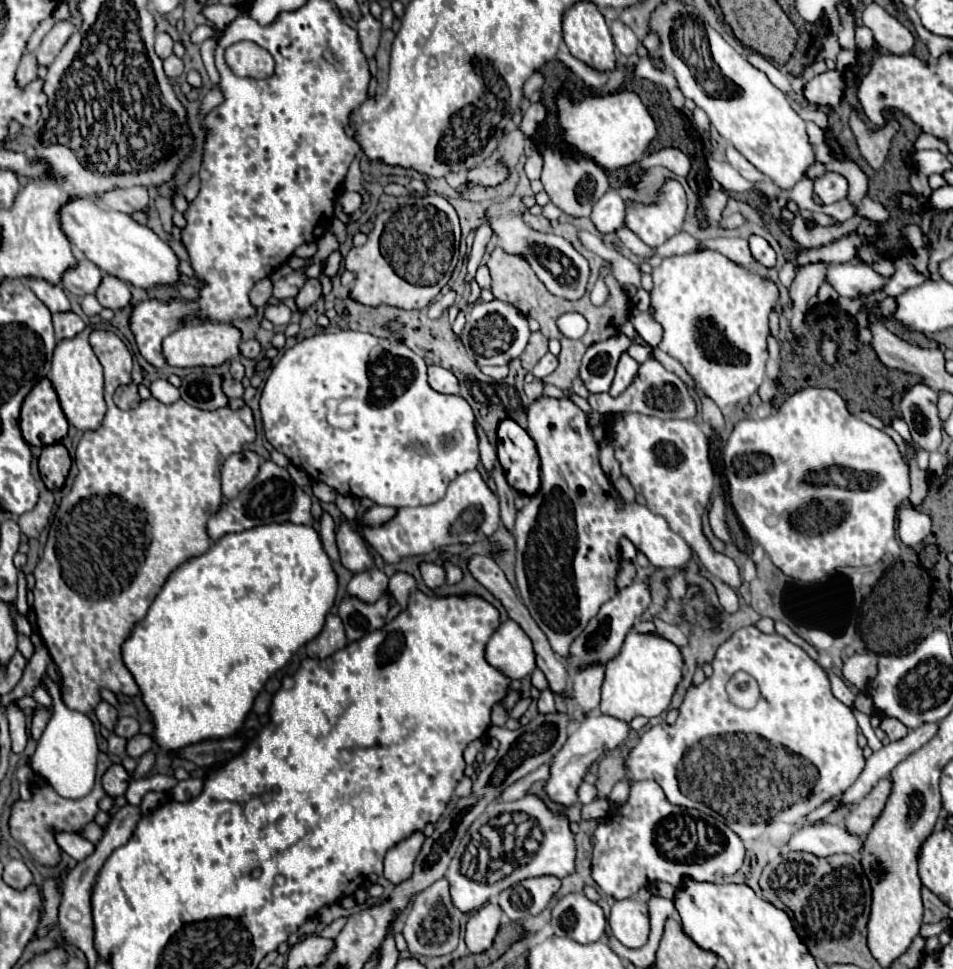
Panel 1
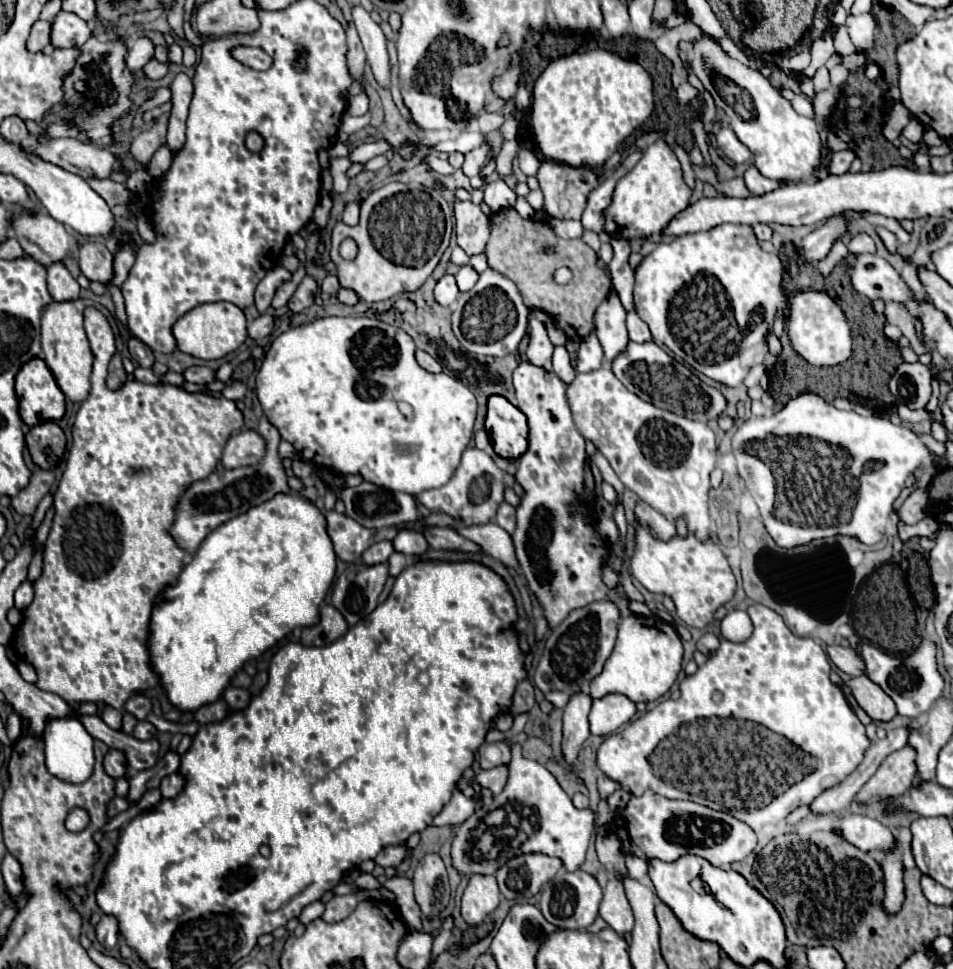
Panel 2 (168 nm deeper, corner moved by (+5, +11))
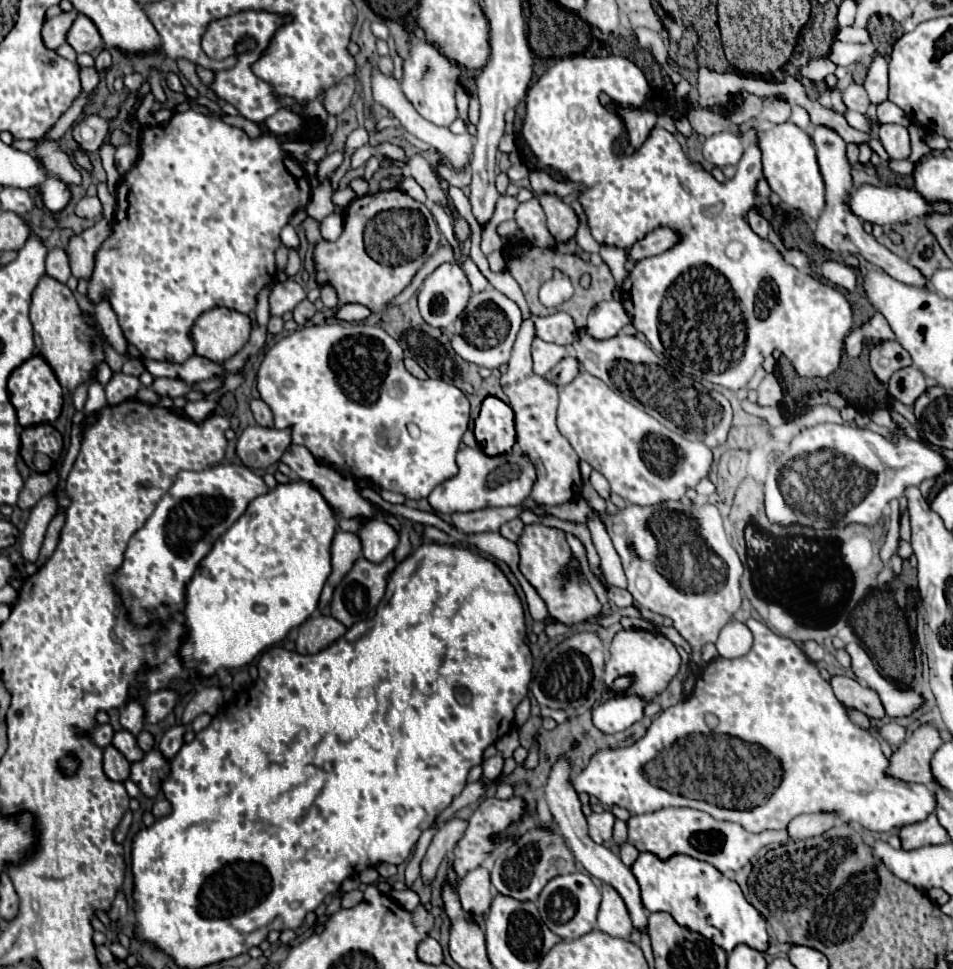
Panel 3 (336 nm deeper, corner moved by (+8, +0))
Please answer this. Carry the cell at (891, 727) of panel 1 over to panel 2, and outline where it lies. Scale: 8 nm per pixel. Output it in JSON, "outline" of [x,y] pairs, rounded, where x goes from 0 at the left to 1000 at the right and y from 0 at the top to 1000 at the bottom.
{"outline":[[[898,698],[890,704],[894,710],[894,716],[902,731],[919,745],[934,745],[940,739],[940,727],[938,722],[917,704],[913,704],[911,698]]]}

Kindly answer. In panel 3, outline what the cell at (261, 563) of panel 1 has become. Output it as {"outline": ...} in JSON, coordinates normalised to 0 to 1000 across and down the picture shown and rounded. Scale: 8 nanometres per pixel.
{"outline":[[[324,496],[293,498],[282,509],[265,515],[259,527],[226,558],[196,606],[194,641],[198,645],[198,662],[190,668],[194,688],[209,688],[211,697],[224,697],[230,688],[259,686],[270,674],[293,664],[303,649],[326,637],[347,591],[347,558],[352,550],[354,531]]]}

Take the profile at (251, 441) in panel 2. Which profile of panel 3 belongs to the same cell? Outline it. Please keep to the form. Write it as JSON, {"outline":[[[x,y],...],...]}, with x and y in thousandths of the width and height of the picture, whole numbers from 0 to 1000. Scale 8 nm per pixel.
{"outline":[[[259,441],[249,455],[251,474],[263,484],[280,484],[291,478],[297,470],[297,463],[305,459],[305,443],[289,443],[289,441]]]}

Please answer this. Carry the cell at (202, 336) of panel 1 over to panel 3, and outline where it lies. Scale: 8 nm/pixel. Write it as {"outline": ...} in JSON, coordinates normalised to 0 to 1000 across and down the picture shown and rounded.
{"outline":[[[226,317],[205,331],[200,346],[207,366],[234,375],[255,360],[261,352],[261,344],[261,325],[238,317]]]}

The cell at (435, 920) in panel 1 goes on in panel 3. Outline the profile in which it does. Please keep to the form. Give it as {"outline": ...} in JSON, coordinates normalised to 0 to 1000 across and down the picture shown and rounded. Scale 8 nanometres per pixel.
{"outline":[[[482,843],[469,847],[465,853],[459,856],[459,860],[444,884],[444,891],[442,891],[442,905],[448,911],[456,905],[461,891],[477,874],[477,868],[482,868],[482,864],[486,864],[488,856],[490,856],[490,847],[482,845]]]}

